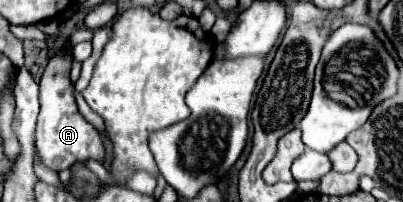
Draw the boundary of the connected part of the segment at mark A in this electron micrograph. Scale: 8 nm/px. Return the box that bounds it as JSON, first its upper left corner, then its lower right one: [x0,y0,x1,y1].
[35,44,105,172]

